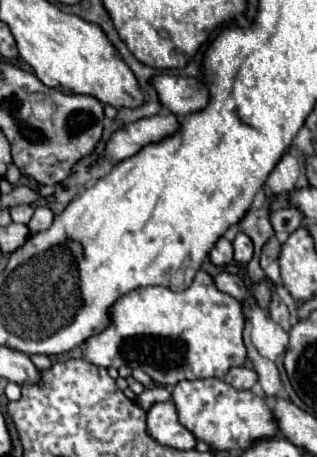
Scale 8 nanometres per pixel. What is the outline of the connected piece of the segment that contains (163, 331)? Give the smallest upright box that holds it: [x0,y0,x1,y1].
[84,269,246,387]

